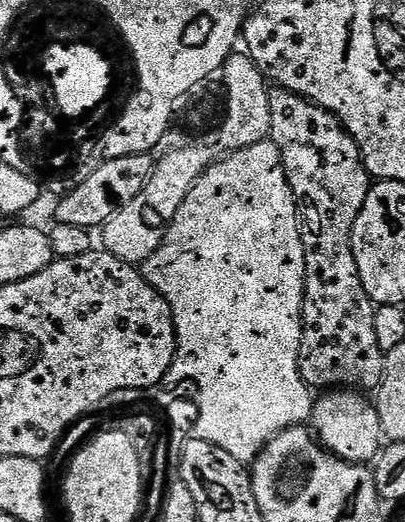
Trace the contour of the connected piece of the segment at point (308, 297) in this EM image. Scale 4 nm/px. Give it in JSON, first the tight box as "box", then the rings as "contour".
{"box":[269,88,386,392],"contour":[[[280,88],[270,89],[269,100],[269,138],[281,153],[281,169],[285,171],[293,199],[297,202],[297,223],[303,240],[305,295],[299,372],[305,383],[317,392],[376,392],[385,378],[386,351],[379,348],[379,339],[375,336],[377,306],[367,296],[363,280],[359,280],[359,268],[353,255],[353,229],[369,195],[369,173],[361,159],[357,141],[341,127],[341,121],[330,110],[324,110],[303,96]]]}

